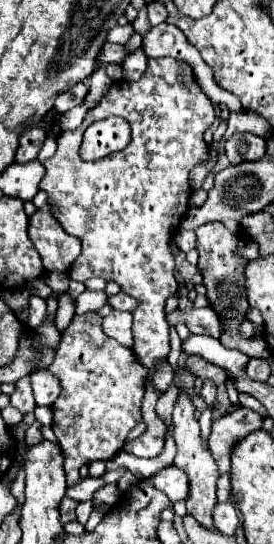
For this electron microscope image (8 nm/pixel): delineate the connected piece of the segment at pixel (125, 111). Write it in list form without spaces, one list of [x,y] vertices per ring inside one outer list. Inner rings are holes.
[[[149,58],[149,60],[147,60],[147,70],[145,70],[145,74],[141,76],[141,80],[137,80],[137,82],[121,80],[121,82],[111,84],[109,92],[101,98],[101,102],[85,114],[85,120],[83,120],[83,124],[81,124],[79,128],[61,132],[61,136],[57,138],[57,152],[55,152],[55,156],[49,158],[49,160],[43,164],[43,166],[45,166],[45,176],[43,176],[41,184],[39,184],[39,188],[47,192],[47,198],[49,198],[47,202],[49,202],[49,206],[51,206],[51,214],[53,214],[55,220],[63,226],[63,230],[65,230],[67,234],[81,238],[81,244],[83,244],[83,250],[81,250],[79,258],[71,264],[71,270],[69,270],[71,280],[85,282],[85,280],[89,280],[89,278],[93,278],[93,276],[99,276],[99,278],[103,278],[103,280],[113,280],[113,282],[117,282],[117,284],[121,286],[123,292],[127,292],[127,294],[139,298],[139,306],[137,306],[137,310],[133,312],[133,336],[135,336],[135,350],[133,350],[133,352],[135,352],[137,360],[149,370],[149,378],[151,378],[151,372],[155,370],[155,366],[157,366],[161,360],[165,360],[167,354],[169,354],[169,326],[167,326],[167,320],[165,320],[165,300],[167,300],[169,296],[173,296],[175,290],[177,290],[177,280],[175,280],[175,258],[171,256],[169,240],[171,240],[171,238],[175,236],[175,232],[179,230],[179,222],[181,222],[181,218],[185,216],[185,212],[187,212],[187,208],[189,208],[189,194],[191,194],[191,186],[189,186],[189,180],[187,180],[187,178],[189,178],[189,172],[191,172],[191,168],[195,168],[197,164],[201,164],[201,162],[207,160],[209,146],[203,142],[203,132],[213,124],[213,120],[215,120],[213,104],[211,104],[211,100],[199,90],[199,86],[195,84],[195,80],[193,80],[193,70],[191,70],[189,64],[185,64],[185,62],[181,62],[181,60],[175,60],[175,58]],[[107,116],[121,116],[121,118],[125,118],[125,120],[131,124],[131,130],[133,130],[133,134],[131,134],[131,144],[129,144],[123,152],[109,154],[107,158],[95,160],[95,162],[83,162],[83,160],[79,158],[79,148],[81,148],[81,136],[83,136],[85,128],[87,128],[91,122],[103,120],[103,118],[107,118]]]

